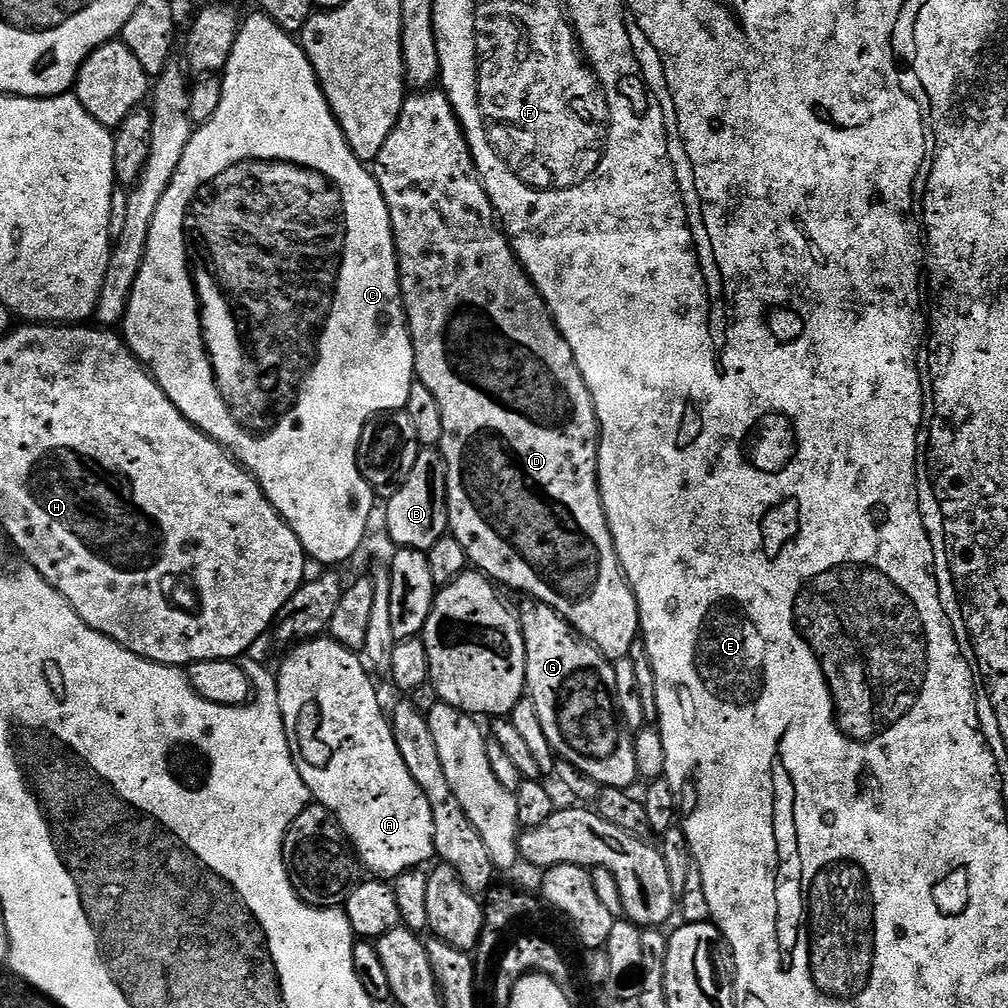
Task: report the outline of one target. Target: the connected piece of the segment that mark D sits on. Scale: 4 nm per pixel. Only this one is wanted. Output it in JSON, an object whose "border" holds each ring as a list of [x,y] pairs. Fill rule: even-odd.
{"border":[[[420,90],[405,99],[404,109],[400,111],[398,122],[394,126],[394,130],[390,130],[390,138],[386,138],[385,144],[382,145],[382,150],[378,150],[378,158],[374,162],[374,175],[377,186],[382,190],[382,198],[388,207],[390,222],[392,223],[392,237],[396,243],[396,254],[400,265],[400,299],[404,302],[404,314],[408,322],[408,333],[412,339],[412,350],[414,362],[416,363],[414,376],[419,383],[426,386],[426,390],[430,390],[430,394],[434,394],[434,398],[438,400],[438,410],[442,410],[442,432],[438,451],[440,459],[444,461],[446,490],[448,491],[448,527],[451,535],[456,537],[456,541],[462,546],[462,550],[467,554],[469,561],[479,571],[483,572],[485,576],[495,581],[497,585],[503,586],[503,584],[509,584],[510,587],[524,592],[520,594],[523,594],[525,597],[550,606],[567,624],[572,625],[580,635],[596,645],[596,649],[604,656],[607,656],[609,660],[615,662],[625,659],[629,655],[631,644],[640,636],[640,615],[638,614],[638,602],[634,598],[632,587],[628,585],[628,579],[624,577],[624,571],[620,568],[620,559],[616,553],[616,543],[612,541],[612,535],[608,529],[608,519],[602,506],[600,483],[596,480],[596,445],[600,442],[600,424],[596,421],[594,402],[590,398],[590,390],[586,386],[586,382],[574,362],[572,351],[562,338],[560,331],[556,329],[556,324],[548,314],[548,308],[544,304],[544,299],[540,297],[540,291],[532,285],[531,278],[525,274],[524,267],[520,265],[520,260],[516,257],[516,251],[508,243],[507,235],[505,235],[501,225],[498,223],[496,211],[492,208],[492,203],[488,200],[486,190],[480,181],[480,175],[477,174],[476,167],[472,161],[472,154],[468,151],[468,143],[464,138],[464,129],[460,127],[454,110],[448,105],[448,99],[444,91]]]}

